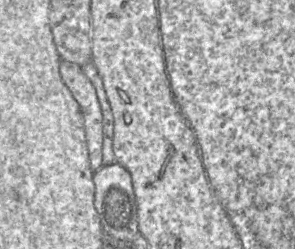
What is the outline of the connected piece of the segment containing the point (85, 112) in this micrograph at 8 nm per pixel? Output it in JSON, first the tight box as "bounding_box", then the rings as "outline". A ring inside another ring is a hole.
{"bounding_box":[59,60,103,173],"outline":[[[60,60],[59,73],[82,112],[90,167],[95,173],[102,167],[103,149],[103,117],[99,100],[93,85],[78,65]]]}

